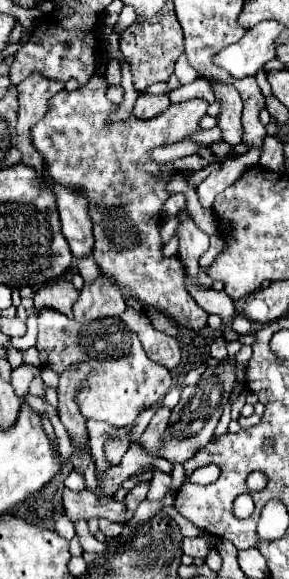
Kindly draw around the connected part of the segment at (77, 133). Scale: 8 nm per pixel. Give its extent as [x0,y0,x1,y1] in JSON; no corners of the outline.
[31,75,207,331]

